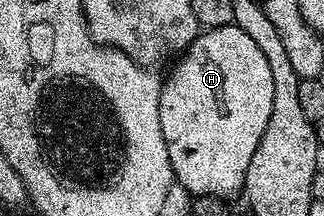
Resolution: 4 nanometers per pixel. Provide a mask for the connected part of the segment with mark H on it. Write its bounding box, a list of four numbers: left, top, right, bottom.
[160,26,272,200]

